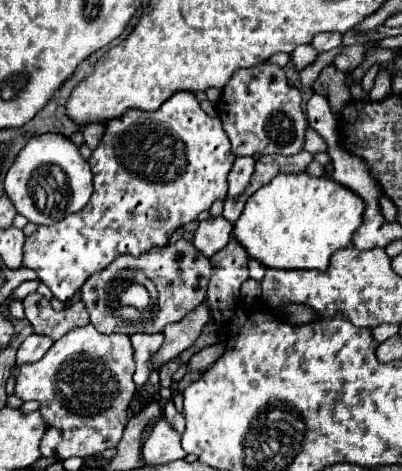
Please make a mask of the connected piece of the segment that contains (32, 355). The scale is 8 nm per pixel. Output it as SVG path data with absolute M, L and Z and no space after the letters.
M32 334L28 336L22 346L18 348L18 354L16 354L16 366L24 366L24 364L32 364L32 362L38 362L44 358L44 354L50 350L52 342L50 338L44 338L40 334Z

